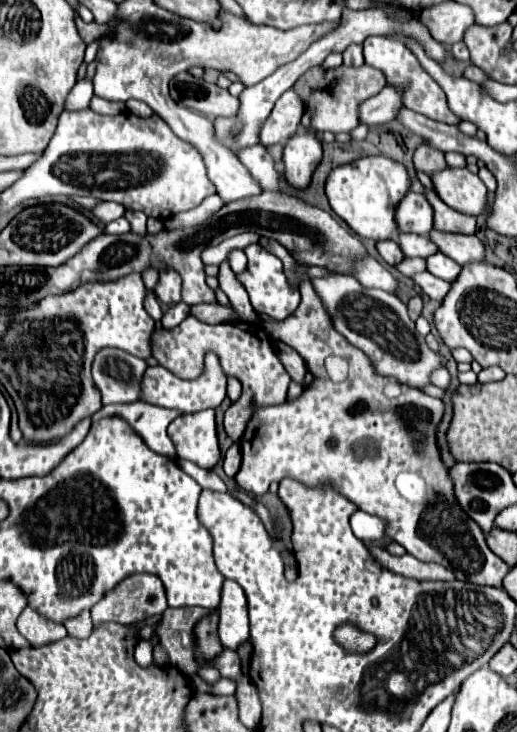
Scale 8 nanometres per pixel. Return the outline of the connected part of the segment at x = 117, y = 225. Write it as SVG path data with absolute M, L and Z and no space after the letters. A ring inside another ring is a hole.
M124 217L112 221L104 227L104 233L110 233L110 235L122 235L122 233L128 233L128 231L130 231L130 223Z

